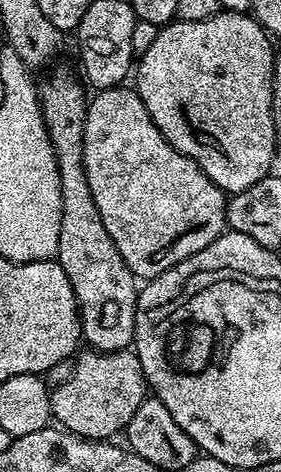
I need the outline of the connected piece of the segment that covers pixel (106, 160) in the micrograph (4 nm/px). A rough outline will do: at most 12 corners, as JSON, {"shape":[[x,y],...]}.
{"shape":[[131,86],[88,99],[86,181],[147,281],[224,234],[229,196]]}

